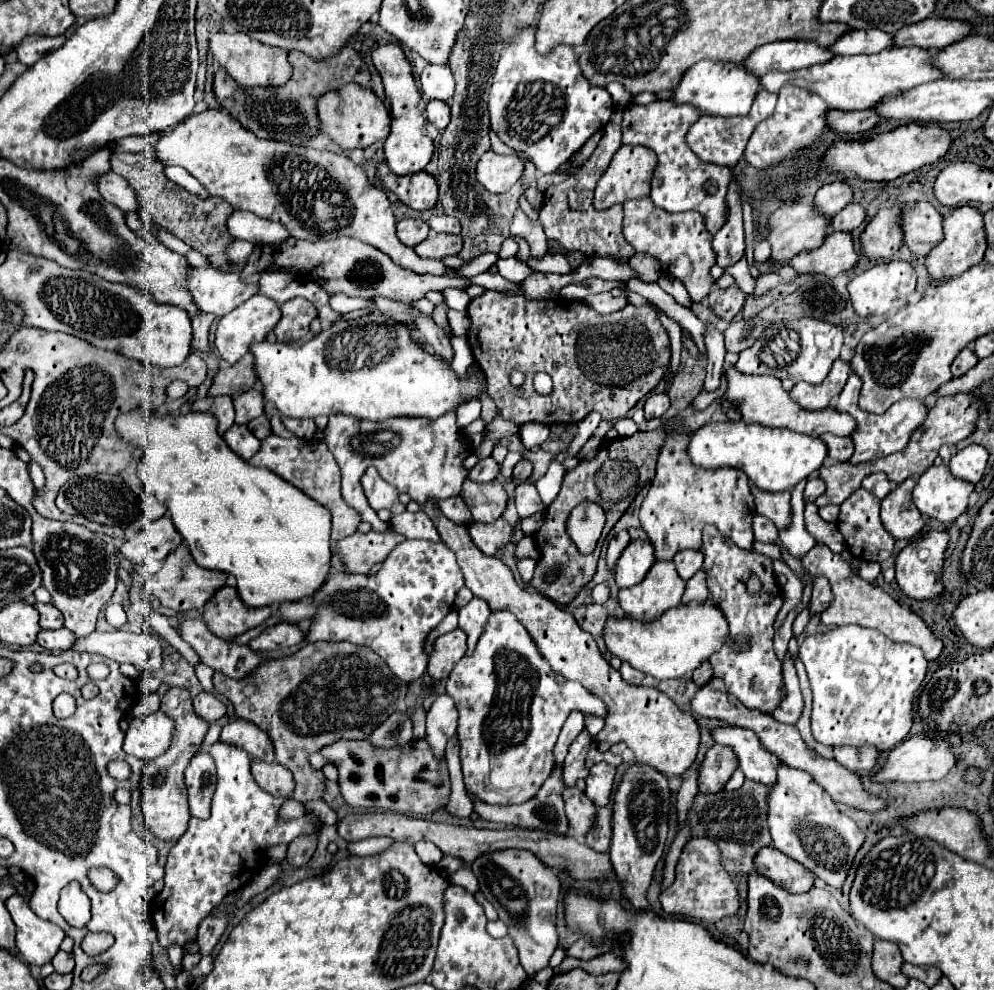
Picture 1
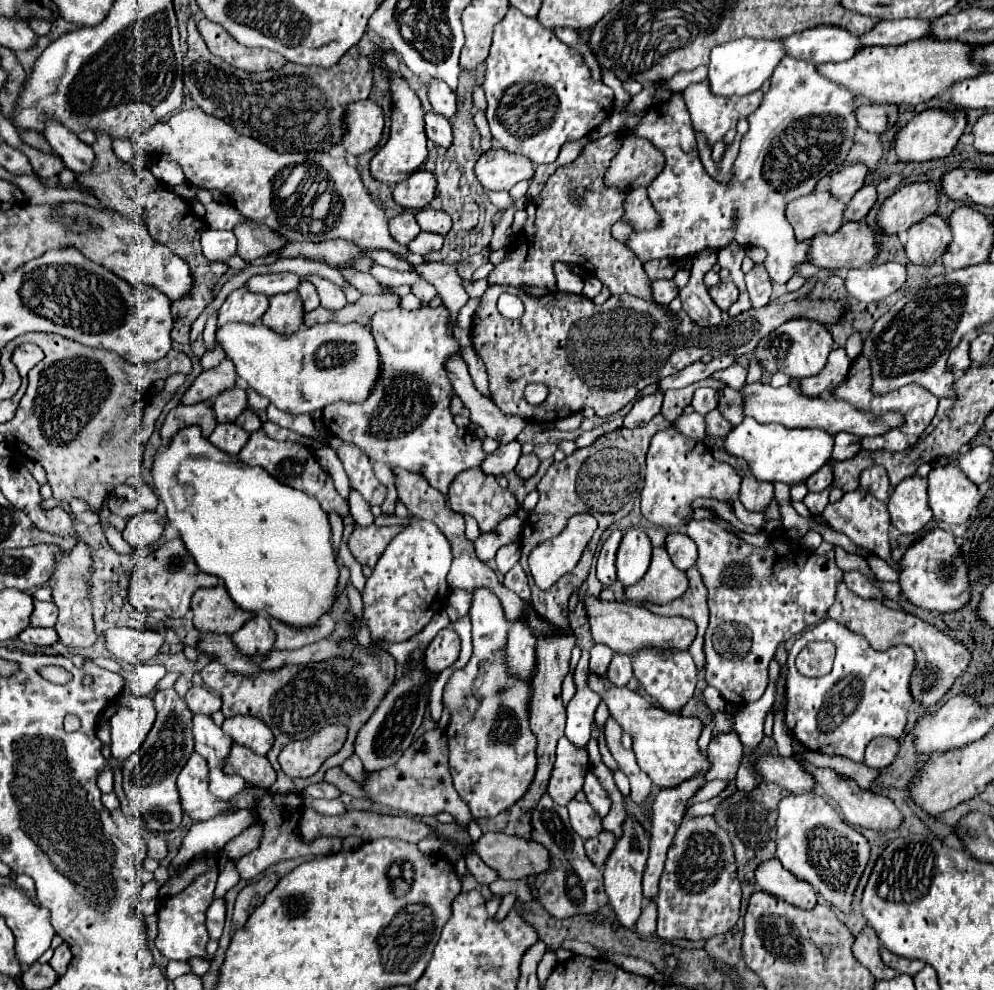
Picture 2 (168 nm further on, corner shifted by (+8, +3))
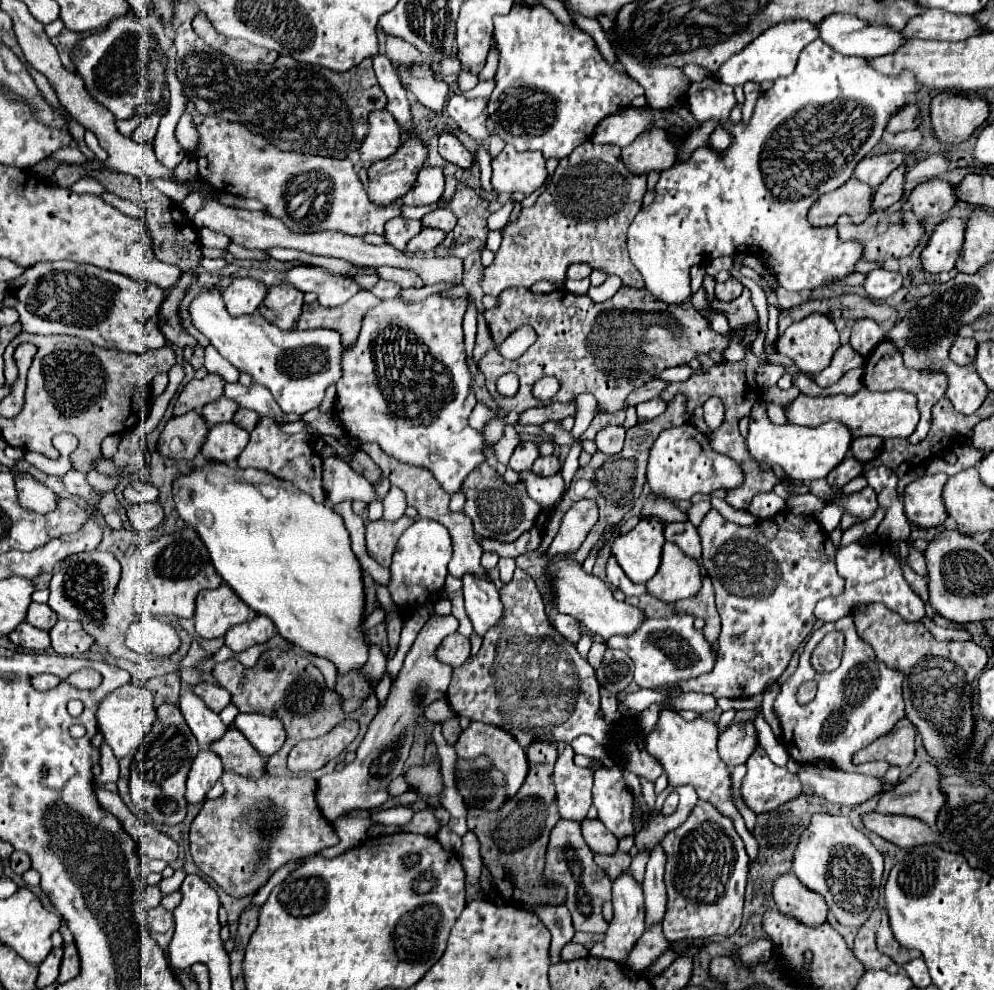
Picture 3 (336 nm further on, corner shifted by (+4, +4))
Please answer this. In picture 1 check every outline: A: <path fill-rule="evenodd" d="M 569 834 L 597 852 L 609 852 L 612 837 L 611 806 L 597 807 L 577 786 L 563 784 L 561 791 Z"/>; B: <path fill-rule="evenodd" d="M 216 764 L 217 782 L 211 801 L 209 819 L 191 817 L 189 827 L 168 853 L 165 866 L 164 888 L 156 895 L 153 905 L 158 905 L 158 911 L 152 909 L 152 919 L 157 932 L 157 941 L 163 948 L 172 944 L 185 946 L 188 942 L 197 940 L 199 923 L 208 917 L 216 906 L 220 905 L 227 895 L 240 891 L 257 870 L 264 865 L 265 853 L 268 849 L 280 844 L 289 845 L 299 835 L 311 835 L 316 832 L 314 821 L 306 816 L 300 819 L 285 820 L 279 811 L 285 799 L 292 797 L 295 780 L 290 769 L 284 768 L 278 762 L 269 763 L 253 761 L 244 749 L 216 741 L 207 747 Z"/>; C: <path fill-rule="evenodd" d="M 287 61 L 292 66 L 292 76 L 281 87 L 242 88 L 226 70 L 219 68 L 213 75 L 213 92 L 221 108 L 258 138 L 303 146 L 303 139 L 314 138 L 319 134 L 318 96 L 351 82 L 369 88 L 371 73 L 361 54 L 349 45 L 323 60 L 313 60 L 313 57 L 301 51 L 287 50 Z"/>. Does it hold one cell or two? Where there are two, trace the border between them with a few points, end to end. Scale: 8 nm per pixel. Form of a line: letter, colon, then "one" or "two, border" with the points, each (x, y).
A: two, border (597, 808), (592, 825), (584, 835), (585, 843)
B: two, border (251, 760), (250, 771), (255, 782), (269, 794), (279, 796), (283, 800)
C: one

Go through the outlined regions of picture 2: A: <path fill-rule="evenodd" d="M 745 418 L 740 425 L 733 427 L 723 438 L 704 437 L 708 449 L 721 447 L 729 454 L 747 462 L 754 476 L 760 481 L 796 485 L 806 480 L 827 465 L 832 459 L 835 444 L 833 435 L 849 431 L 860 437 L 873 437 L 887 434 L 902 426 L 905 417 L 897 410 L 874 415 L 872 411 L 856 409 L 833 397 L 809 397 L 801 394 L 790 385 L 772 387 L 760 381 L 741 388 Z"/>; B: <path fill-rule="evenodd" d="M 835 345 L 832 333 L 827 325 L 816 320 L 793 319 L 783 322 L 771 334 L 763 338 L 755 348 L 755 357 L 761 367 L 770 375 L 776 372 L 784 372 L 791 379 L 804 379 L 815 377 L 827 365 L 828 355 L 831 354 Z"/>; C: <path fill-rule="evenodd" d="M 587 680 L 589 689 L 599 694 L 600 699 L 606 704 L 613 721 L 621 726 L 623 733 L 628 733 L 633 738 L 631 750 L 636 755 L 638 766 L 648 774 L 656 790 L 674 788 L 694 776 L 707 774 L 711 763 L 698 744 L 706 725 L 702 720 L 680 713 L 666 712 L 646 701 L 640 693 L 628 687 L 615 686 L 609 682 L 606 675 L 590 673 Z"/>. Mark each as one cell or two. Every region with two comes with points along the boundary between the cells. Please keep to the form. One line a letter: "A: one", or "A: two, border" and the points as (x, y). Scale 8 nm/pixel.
A: two, border (745, 416), (750, 415), (761, 423), (778, 423), (791, 428), (818, 427), (832, 435)
B: one
C: one

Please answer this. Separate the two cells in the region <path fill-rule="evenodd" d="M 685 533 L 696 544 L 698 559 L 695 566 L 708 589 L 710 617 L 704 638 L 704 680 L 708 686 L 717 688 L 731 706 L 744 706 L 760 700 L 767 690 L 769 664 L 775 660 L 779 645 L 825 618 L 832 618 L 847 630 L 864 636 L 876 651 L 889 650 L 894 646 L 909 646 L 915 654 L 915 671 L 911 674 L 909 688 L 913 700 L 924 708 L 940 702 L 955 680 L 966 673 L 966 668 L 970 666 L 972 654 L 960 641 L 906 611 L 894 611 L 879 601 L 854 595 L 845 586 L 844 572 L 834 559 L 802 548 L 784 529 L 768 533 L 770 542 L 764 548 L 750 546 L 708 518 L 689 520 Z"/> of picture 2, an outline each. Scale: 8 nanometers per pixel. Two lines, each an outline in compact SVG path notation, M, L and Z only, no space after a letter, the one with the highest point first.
M708 518L689 520L685 533L696 544L698 559L695 566L708 589L710 617L704 638L704 680L708 686L717 688L731 706L757 702L767 690L769 664L775 660L779 645L827 618L828 609L835 604L837 586L843 581L844 572L834 559L802 548L784 529L768 533L770 542L764 548L750 546Z
M843 581L837 586L835 604L828 609L827 618L832 618L843 624L847 630L864 636L876 651L889 650L894 646L909 646L915 654L915 671L911 674L909 688L913 700L924 708L940 702L955 680L966 673L972 660L972 654L966 646L945 631L906 611L894 611L879 601L856 596Z

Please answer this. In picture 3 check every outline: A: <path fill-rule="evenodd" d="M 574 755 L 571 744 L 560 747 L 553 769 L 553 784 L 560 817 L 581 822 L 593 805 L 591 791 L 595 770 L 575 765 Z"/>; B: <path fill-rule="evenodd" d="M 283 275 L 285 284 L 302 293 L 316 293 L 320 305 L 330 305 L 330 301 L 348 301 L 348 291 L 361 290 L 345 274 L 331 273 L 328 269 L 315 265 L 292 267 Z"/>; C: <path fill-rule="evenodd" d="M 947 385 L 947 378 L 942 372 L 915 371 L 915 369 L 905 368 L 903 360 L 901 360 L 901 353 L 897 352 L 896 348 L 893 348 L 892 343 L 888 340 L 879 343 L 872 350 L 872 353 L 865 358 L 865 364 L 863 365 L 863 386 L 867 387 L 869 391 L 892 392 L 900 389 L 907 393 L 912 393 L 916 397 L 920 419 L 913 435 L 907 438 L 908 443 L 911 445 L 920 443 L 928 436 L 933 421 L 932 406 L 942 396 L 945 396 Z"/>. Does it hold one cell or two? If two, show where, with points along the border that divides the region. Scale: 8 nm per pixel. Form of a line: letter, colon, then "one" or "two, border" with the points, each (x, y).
A: one
B: one
C: one

